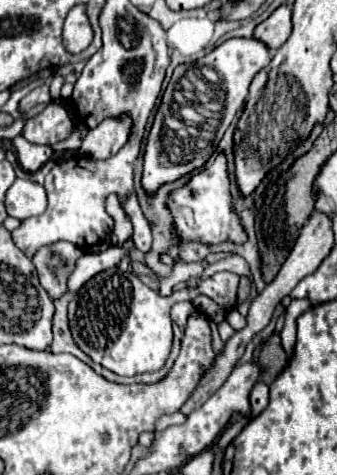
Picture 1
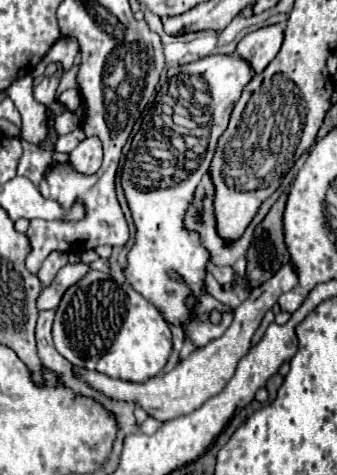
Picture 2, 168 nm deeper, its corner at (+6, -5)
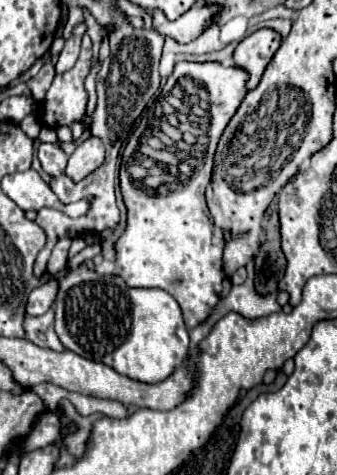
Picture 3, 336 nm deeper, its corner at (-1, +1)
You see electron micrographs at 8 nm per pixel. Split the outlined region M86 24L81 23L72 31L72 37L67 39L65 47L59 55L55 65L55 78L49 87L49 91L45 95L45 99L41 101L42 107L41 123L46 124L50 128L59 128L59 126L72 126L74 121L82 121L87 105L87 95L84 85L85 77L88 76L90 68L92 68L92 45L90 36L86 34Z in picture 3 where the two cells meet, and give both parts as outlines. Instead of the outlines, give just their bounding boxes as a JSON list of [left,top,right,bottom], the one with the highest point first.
[[54,23,86,75],[41,36,92,128]]

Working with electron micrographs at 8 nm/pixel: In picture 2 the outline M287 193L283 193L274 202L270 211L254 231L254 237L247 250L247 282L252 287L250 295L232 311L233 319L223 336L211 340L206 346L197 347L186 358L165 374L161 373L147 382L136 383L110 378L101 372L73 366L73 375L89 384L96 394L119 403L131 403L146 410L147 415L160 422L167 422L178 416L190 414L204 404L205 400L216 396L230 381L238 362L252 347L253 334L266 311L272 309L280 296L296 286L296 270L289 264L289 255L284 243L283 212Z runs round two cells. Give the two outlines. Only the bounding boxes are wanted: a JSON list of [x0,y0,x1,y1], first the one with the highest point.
[[247,193,289,289],[73,263,296,422]]

